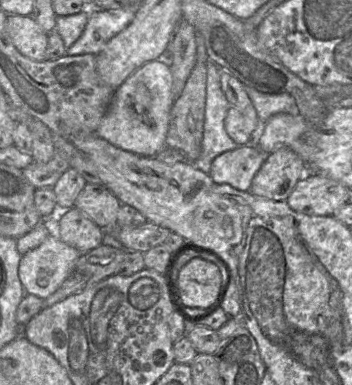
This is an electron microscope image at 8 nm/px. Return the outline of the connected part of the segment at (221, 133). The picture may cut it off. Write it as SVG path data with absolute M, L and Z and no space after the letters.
M210 59L207 62L205 119L200 156L189 162L209 174L211 164L218 155L239 147L225 129L225 117L230 104L221 89L220 68Z

